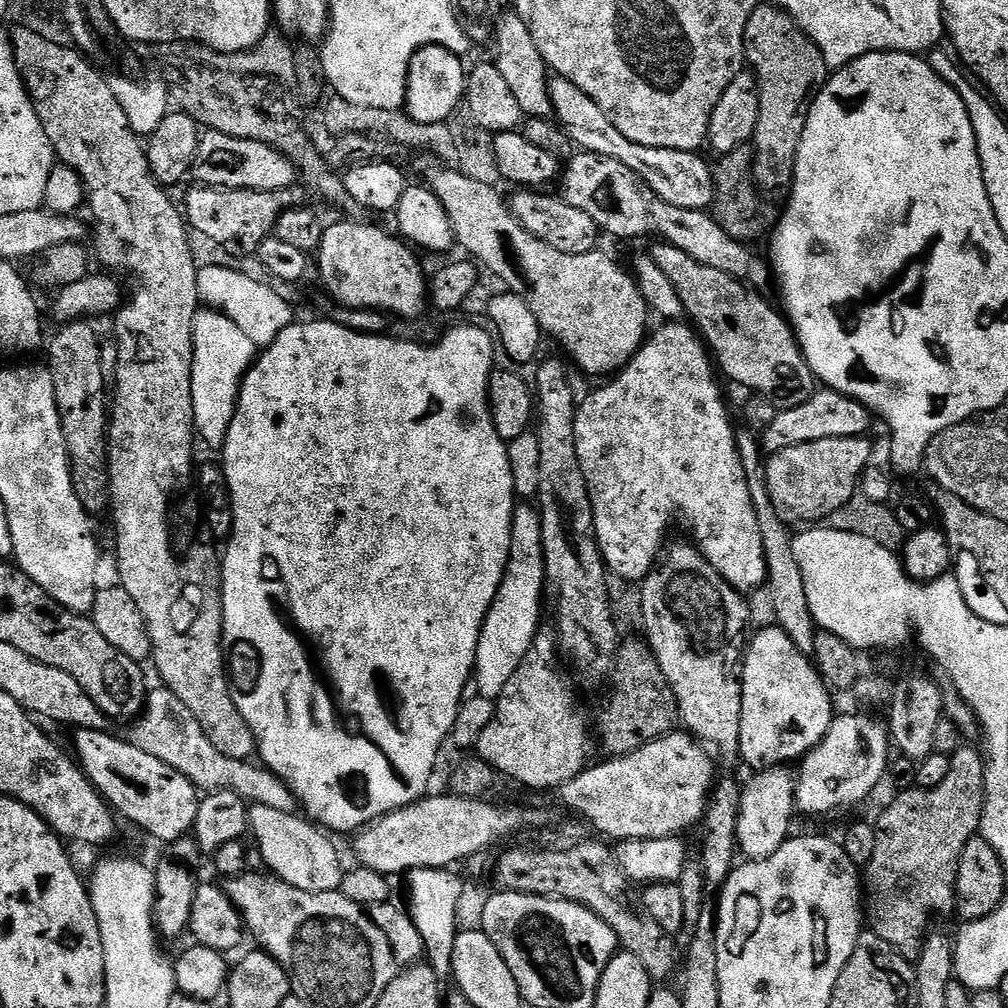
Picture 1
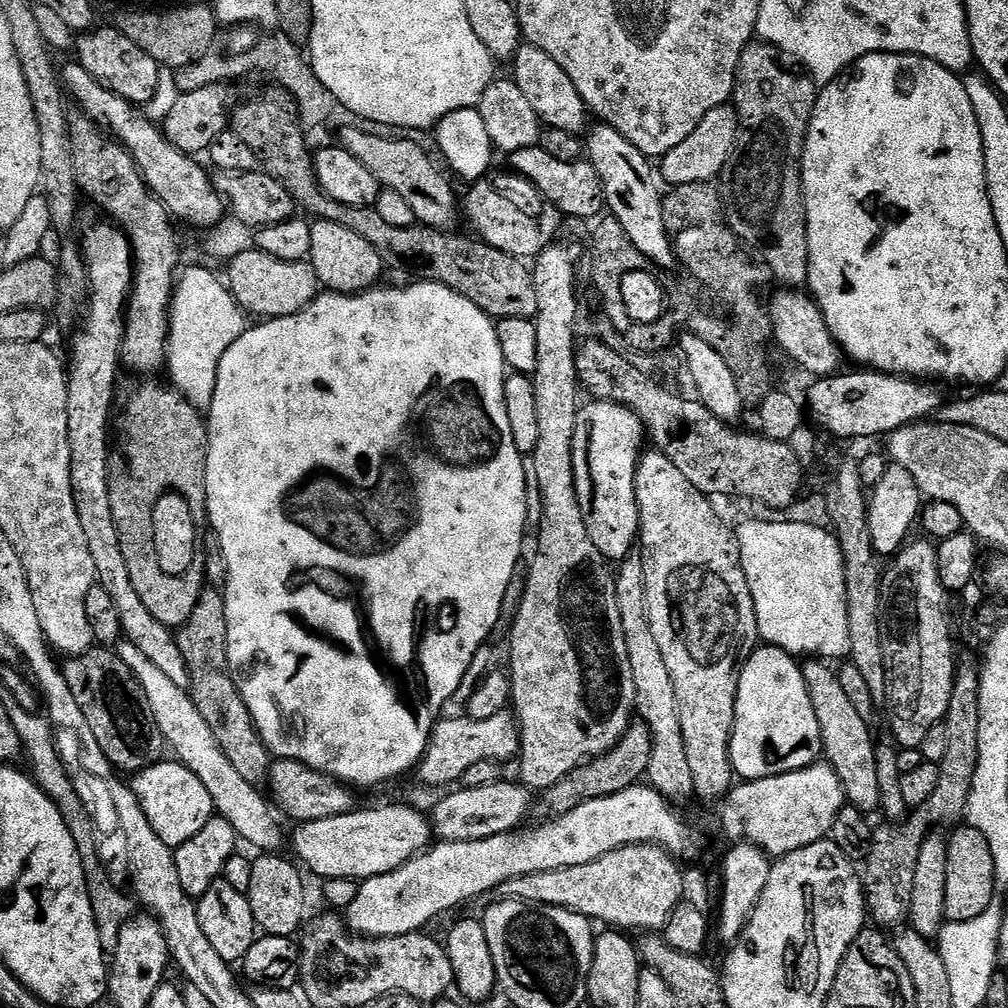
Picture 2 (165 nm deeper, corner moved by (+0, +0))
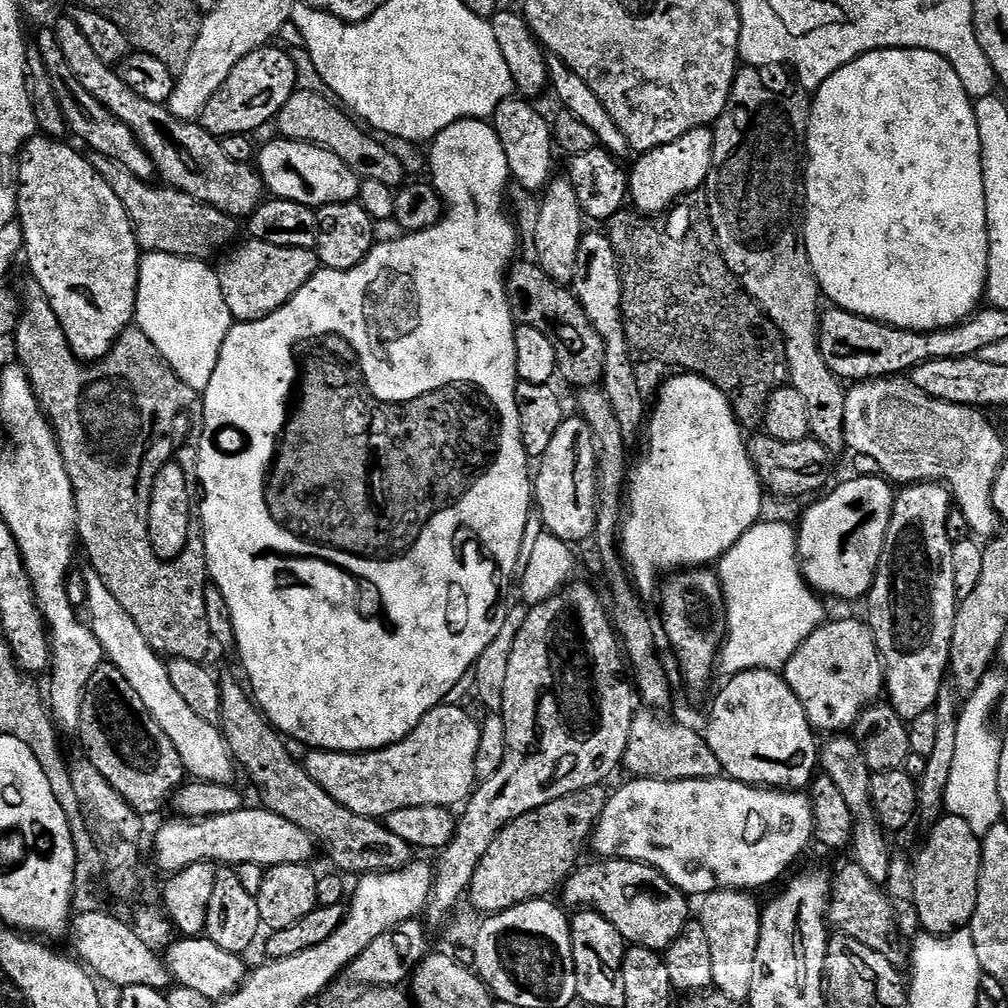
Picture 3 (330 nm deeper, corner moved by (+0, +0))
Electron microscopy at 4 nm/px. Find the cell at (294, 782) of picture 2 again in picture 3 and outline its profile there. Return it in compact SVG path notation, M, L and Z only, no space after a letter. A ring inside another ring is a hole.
M447 702L440 704L434 710L430 710L426 713L419 726L411 732L407 738L398 741L397 744L391 744L390 746L379 748L373 752L335 752L334 750L313 748L307 753L308 757L303 757L303 766L310 774L310 778L314 778L314 782L318 782L318 786L322 786L322 790L326 790L326 794L330 794L330 798L334 798L334 802L346 806L346 810L354 810L354 814L362 814L363 816L370 816L373 818L383 818L390 814L394 814L394 810L406 810L406 806L430 806L431 804L434 806L442 806L443 808L455 809L457 806L463 805L468 797L472 795L474 791L474 781L476 780L474 757L478 754L480 724L466 709L467 707L459 704L449 704Z

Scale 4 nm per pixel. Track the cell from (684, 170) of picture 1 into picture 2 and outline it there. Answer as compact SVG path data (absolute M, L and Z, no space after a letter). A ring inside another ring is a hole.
M525 43L516 51L510 67L518 90L522 90L530 106L534 106L534 114L538 114L541 125L577 134L585 131L590 120L588 107L584 105L578 90L574 90L574 82L570 82L566 70L562 70L562 66L558 66L558 62L554 62L546 50L538 50L534 45Z

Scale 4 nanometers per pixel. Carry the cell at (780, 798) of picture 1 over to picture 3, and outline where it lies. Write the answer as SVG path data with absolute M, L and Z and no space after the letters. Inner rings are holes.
M722 888L703 897L698 923L710 934L712 953L714 954L715 991L726 994L728 998L744 1002L754 986L754 966L758 958L760 941L760 917L762 904L755 900L748 890Z

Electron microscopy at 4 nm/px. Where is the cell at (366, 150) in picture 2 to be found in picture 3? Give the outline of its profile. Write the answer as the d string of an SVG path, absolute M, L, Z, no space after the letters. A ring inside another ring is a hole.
M297 90L277 114L274 128L280 131L277 133L283 139L304 140L307 144L317 144L330 150L330 154L338 154L338 158L342 158L342 162L346 162L346 166L350 166L350 170L354 170L361 180L382 182L382 186L390 186L394 190L405 183L406 173L402 162L398 162L398 158L394 158L394 154L390 154L390 150L386 150L375 135L365 131L335 99Z

